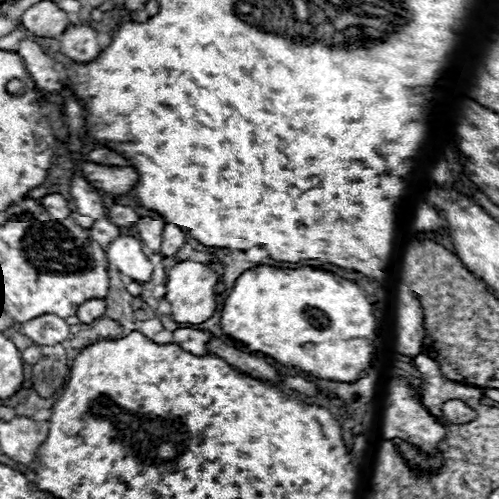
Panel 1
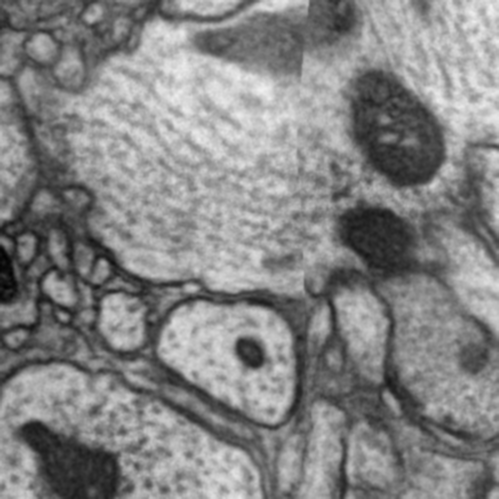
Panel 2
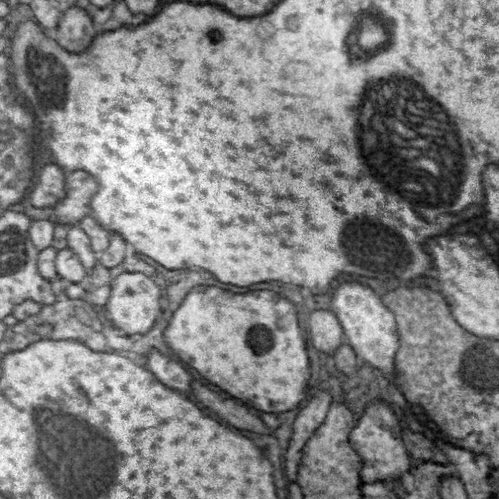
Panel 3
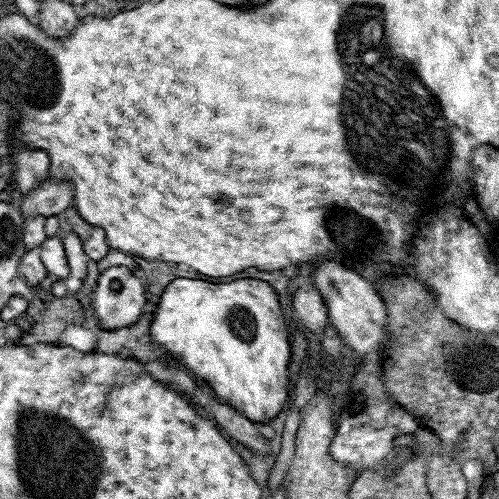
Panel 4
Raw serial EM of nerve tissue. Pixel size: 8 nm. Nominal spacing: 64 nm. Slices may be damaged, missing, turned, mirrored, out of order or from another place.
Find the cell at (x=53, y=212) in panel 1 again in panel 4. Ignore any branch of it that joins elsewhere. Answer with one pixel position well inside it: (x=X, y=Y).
(x=33, y=231)

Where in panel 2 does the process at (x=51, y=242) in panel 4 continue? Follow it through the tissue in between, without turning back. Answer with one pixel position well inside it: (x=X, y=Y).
(x=57, y=286)

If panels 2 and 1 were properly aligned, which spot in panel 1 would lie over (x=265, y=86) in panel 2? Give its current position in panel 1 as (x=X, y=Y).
(x=283, y=49)

